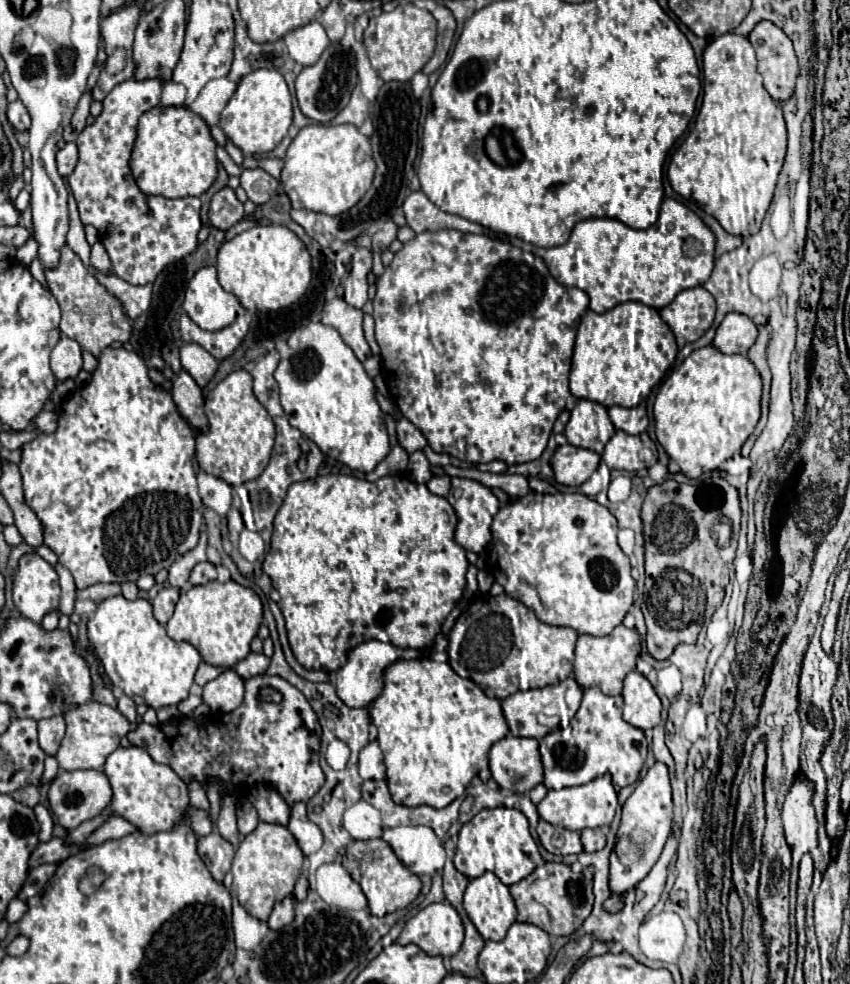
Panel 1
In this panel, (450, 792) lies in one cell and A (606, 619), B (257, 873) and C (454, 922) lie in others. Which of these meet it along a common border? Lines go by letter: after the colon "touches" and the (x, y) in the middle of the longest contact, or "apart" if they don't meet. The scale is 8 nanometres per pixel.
A: apart
B: apart
C: apart

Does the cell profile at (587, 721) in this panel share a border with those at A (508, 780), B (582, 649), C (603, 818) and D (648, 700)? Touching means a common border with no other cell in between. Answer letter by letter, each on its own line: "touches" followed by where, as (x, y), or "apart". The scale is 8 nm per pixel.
A: touches (541, 761)
B: touches (602, 691)
C: touches (588, 782)
D: touches (624, 719)

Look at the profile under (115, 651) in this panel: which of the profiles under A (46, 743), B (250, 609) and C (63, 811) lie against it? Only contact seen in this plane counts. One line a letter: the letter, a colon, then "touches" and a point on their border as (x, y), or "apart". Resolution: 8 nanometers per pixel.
A: apart
B: touches (183, 641)
C: apart

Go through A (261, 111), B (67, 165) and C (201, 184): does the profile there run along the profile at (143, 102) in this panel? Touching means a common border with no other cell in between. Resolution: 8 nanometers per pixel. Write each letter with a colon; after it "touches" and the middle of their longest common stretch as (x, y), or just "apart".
A: apart
B: touches (77, 158)
C: touches (132, 172)

